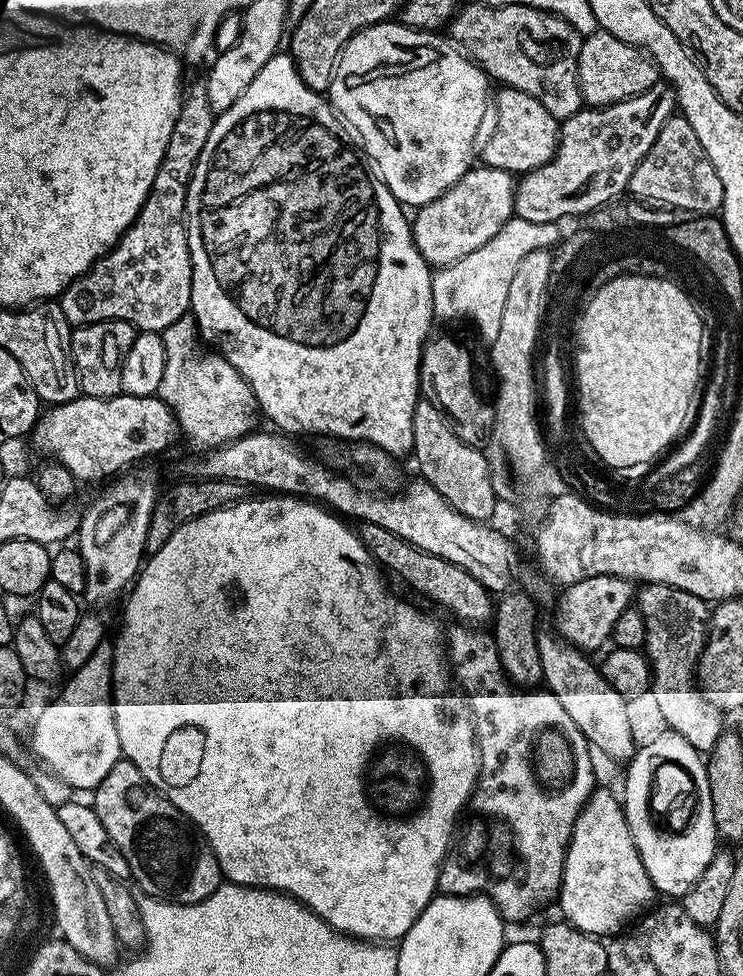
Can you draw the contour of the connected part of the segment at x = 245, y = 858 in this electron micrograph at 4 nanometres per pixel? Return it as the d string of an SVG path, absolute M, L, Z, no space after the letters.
M264 494L261 500L245 498L237 504L229 504L222 510L214 510L210 514L202 514L186 526L182 526L162 546L162 550L151 553L146 563L141 567L130 591L128 601L124 604L124 617L120 620L120 633L114 639L112 649L112 705L114 706L114 722L118 726L118 742L123 759L134 762L138 770L164 797L176 807L181 814L199 828L208 845L218 858L223 879L241 884L247 888L271 888L273 892L283 892L285 896L293 896L310 909L318 918L326 921L335 932L343 932L345 936L354 936L358 940L369 942L399 942L414 926L418 914L426 910L426 906L437 895L440 882L440 868L450 852L448 839L457 831L456 819L460 811L471 801L477 787L480 775L480 754L476 747L476 725L472 718L469 705L462 699L456 699L453 704L448 697L448 676L450 680L450 661L446 655L446 632L432 616L419 612L412 604L399 600L388 589L384 581L385 573L376 559L366 550L359 535L347 528L345 521L337 513L299 496L283 494Z

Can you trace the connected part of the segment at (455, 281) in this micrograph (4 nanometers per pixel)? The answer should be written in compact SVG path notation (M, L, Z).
M513 215L496 237L484 246L479 246L472 254L460 261L437 267L432 273L432 315L440 320L473 320L480 336L485 342L498 337L505 309L506 294L513 281L519 262L535 248L551 249L560 243L562 232L556 224L526 222L522 217Z

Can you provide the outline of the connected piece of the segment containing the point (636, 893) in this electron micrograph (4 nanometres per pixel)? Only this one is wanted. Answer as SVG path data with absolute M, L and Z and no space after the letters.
M604 786L597 787L590 799L584 804L579 817L572 828L571 842L568 843L567 858L564 860L563 882L560 885L558 905L567 923L582 930L588 935L609 936L621 933L636 919L639 919L656 901L658 893L650 882L650 876L642 865L641 856L634 846L633 835L630 834L626 822L621 799L616 797Z

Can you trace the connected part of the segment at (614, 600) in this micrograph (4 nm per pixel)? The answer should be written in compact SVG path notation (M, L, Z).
M621 576L586 578L567 585L561 592L564 593L560 596L560 609L556 612L555 631L559 639L588 654L592 654L595 648L603 649L603 644L609 643L619 616L630 608L634 600L633 581L623 580Z

